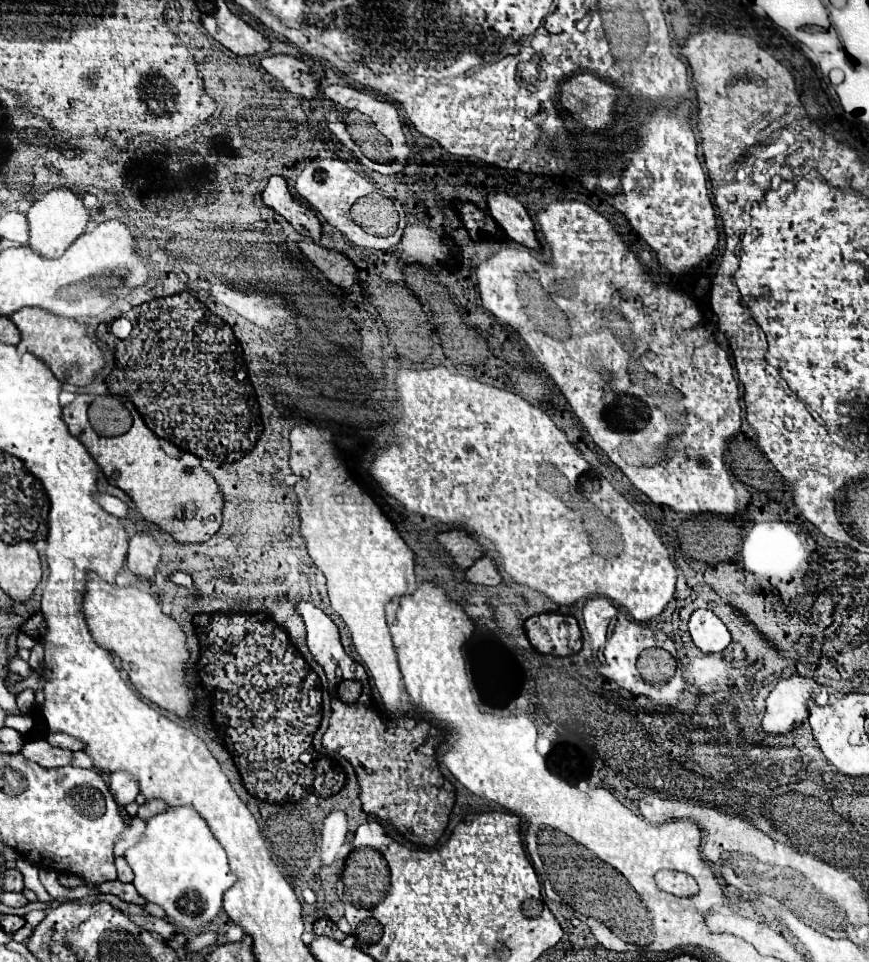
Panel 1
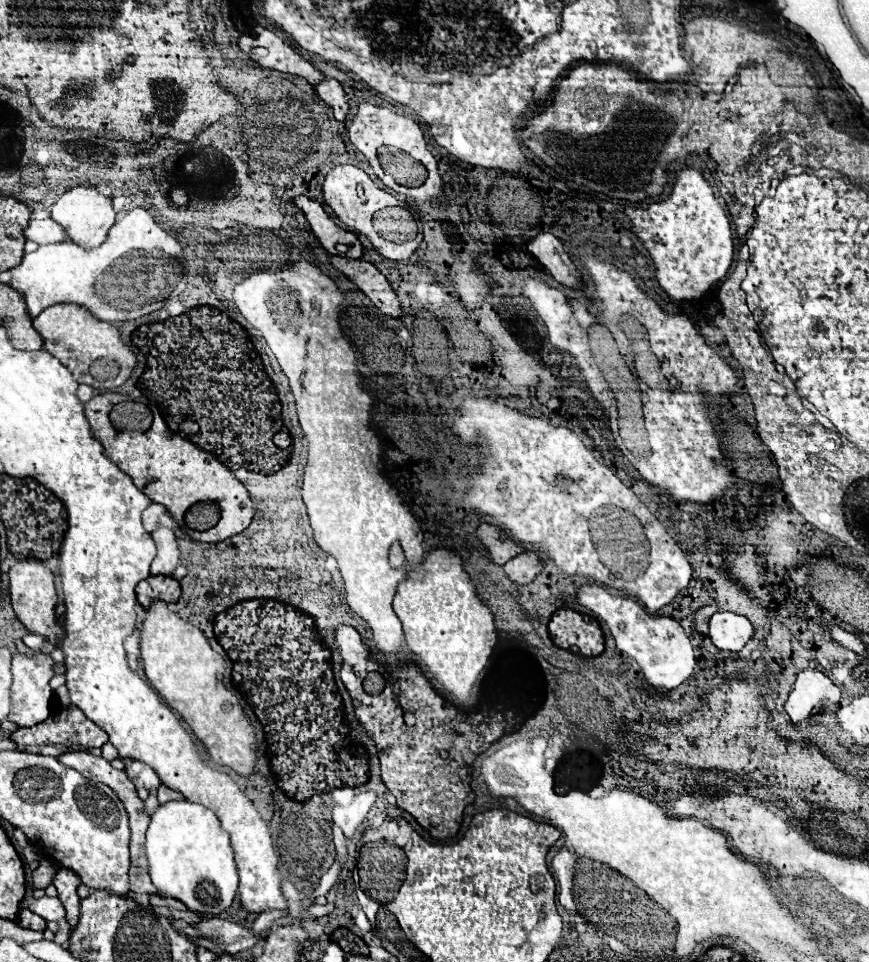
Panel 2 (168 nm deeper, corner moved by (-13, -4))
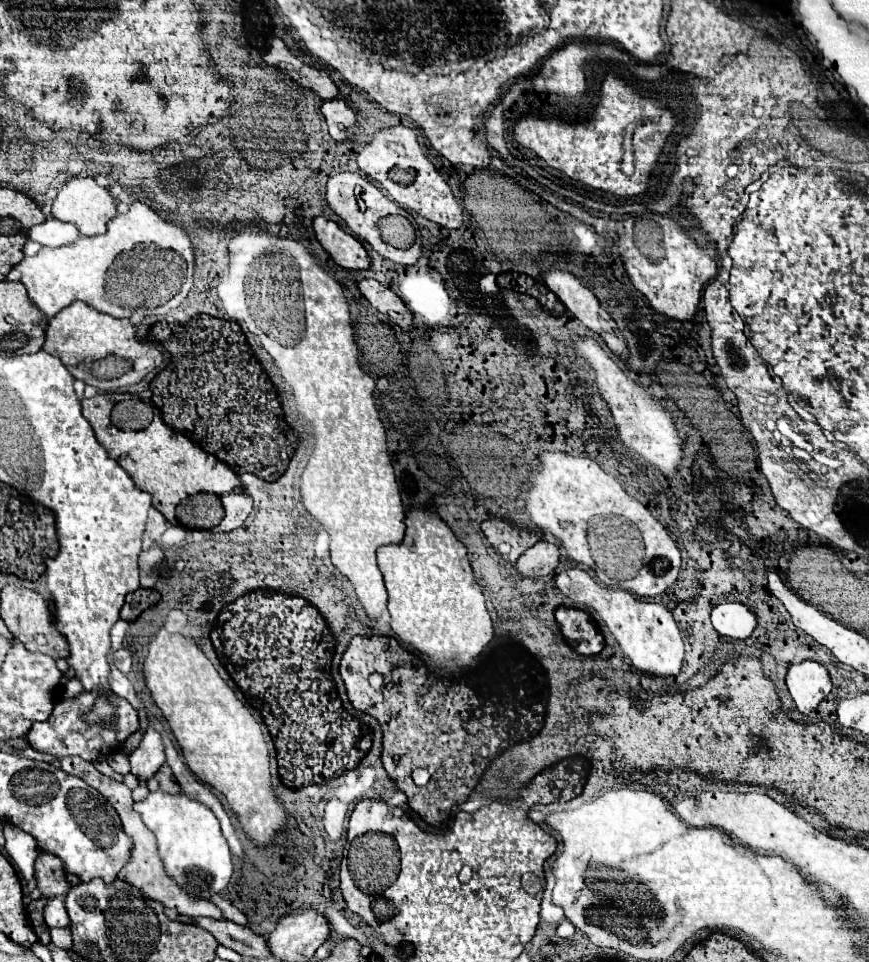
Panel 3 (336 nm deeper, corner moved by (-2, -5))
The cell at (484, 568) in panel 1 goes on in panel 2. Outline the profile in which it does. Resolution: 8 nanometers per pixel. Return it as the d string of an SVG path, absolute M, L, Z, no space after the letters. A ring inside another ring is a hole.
M526 551L514 559L510 559L506 565L504 565L504 571L506 575L518 583L518 585L528 585L534 581L534 577L542 571L542 561L538 557L538 553L534 551Z

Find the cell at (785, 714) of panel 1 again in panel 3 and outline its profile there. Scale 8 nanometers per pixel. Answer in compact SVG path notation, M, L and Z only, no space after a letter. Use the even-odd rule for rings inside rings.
M805 660L789 668L787 688L797 710L801 714L809 714L831 692L831 678L825 666L813 660Z

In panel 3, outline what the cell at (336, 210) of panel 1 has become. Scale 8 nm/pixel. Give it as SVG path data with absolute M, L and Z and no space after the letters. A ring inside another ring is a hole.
M341 172L341 174L335 174L327 180L327 186L325 186L325 200L329 204L329 208L365 242L369 242L373 246L375 252L379 252L383 258L387 260L393 260L397 264L415 264L419 254L421 254L421 244L413 244L411 248L407 250L397 250L389 244L385 244L379 236L379 230L377 230L377 220L387 216L387 214L403 214L403 216L409 216L407 210L403 210L395 200L389 200L385 194L381 194L381 190L377 186L373 186L369 180L365 180L361 174L353 174L353 172Z

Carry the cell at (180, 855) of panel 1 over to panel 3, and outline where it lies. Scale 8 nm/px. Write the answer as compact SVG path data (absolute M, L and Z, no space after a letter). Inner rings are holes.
M151 792L143 802L133 804L135 812L141 814L145 826L155 834L157 846L159 846L159 858L163 862L163 868L169 878L173 878L187 894L191 894L195 900L209 900L213 894L219 894L227 888L229 878L233 874L233 862L231 862L231 852L227 846L227 840L223 838L219 830L219 822L215 814L203 806L197 800L191 800L185 794L165 794L165 792Z

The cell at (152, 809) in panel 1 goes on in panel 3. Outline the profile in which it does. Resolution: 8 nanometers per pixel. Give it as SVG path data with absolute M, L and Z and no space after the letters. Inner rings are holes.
M163 764L163 766L157 770L157 774L147 780L147 788L149 788L151 792L167 792L167 794L177 794L177 792L181 792L181 788L179 788L179 784L175 782L173 772L171 772L171 768L169 768L167 764Z

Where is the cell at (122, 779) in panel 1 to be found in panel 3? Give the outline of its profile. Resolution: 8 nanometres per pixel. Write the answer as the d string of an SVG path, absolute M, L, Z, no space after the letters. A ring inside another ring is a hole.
M151 726L143 734L143 740L137 746L137 750L129 754L129 762L131 762L131 774L137 776L139 780L149 780L153 772L157 772L165 764L161 736Z

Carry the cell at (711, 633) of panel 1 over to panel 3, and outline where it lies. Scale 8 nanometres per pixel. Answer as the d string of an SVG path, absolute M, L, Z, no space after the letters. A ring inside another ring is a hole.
M737 602L717 604L711 612L711 622L713 622L713 628L721 636L735 638L735 640L749 638L757 626L755 614L751 614L747 606L737 604Z

